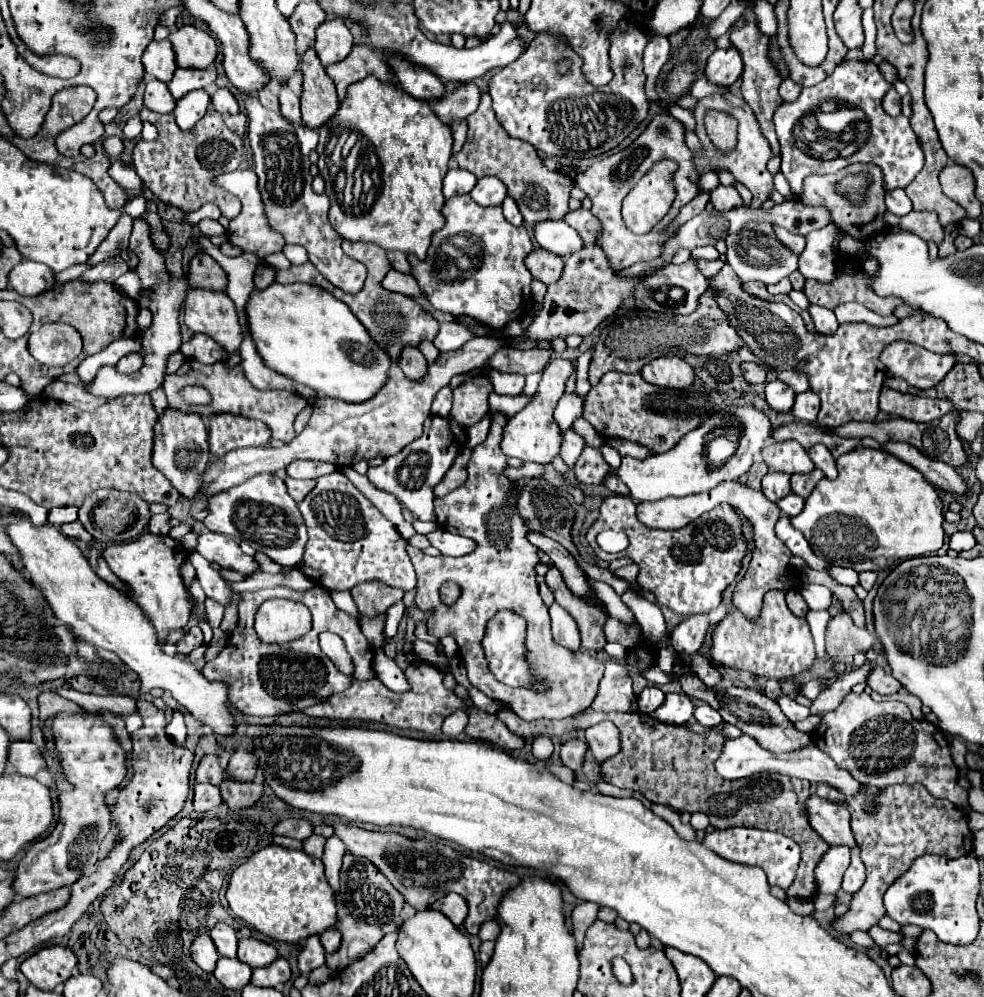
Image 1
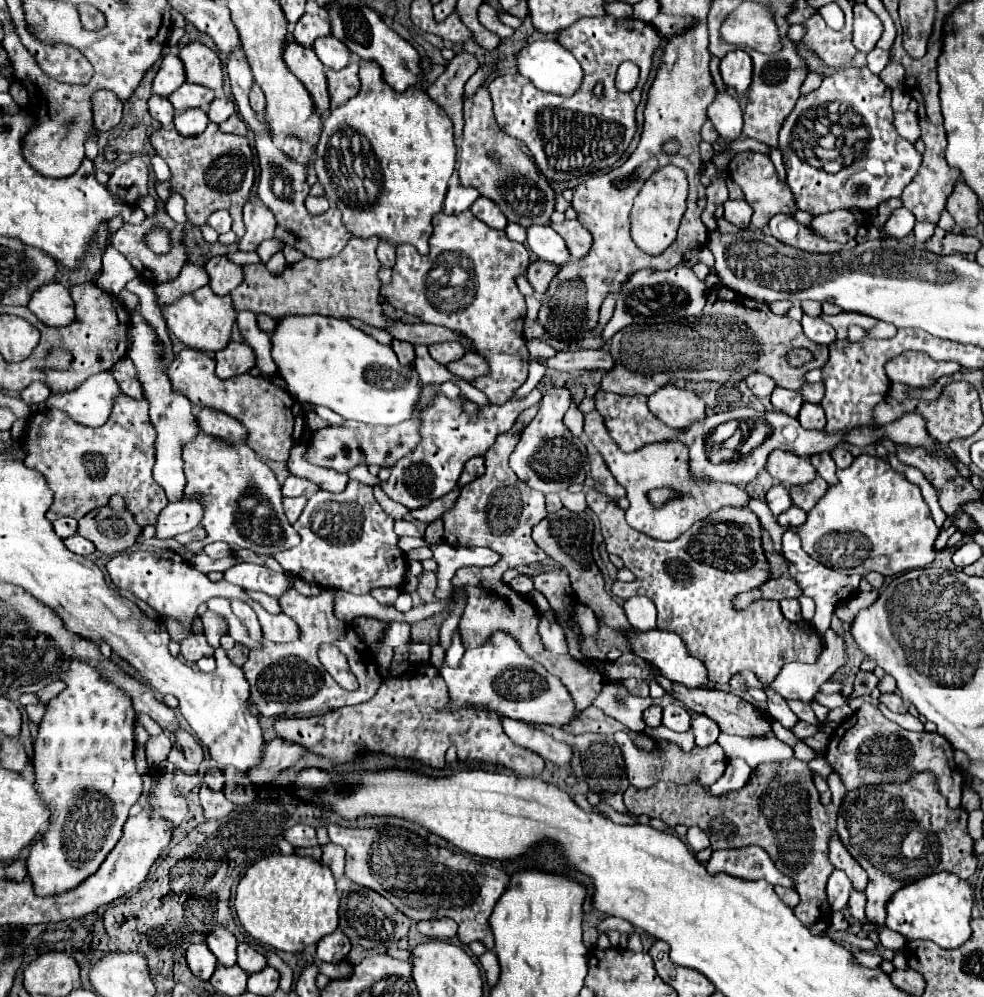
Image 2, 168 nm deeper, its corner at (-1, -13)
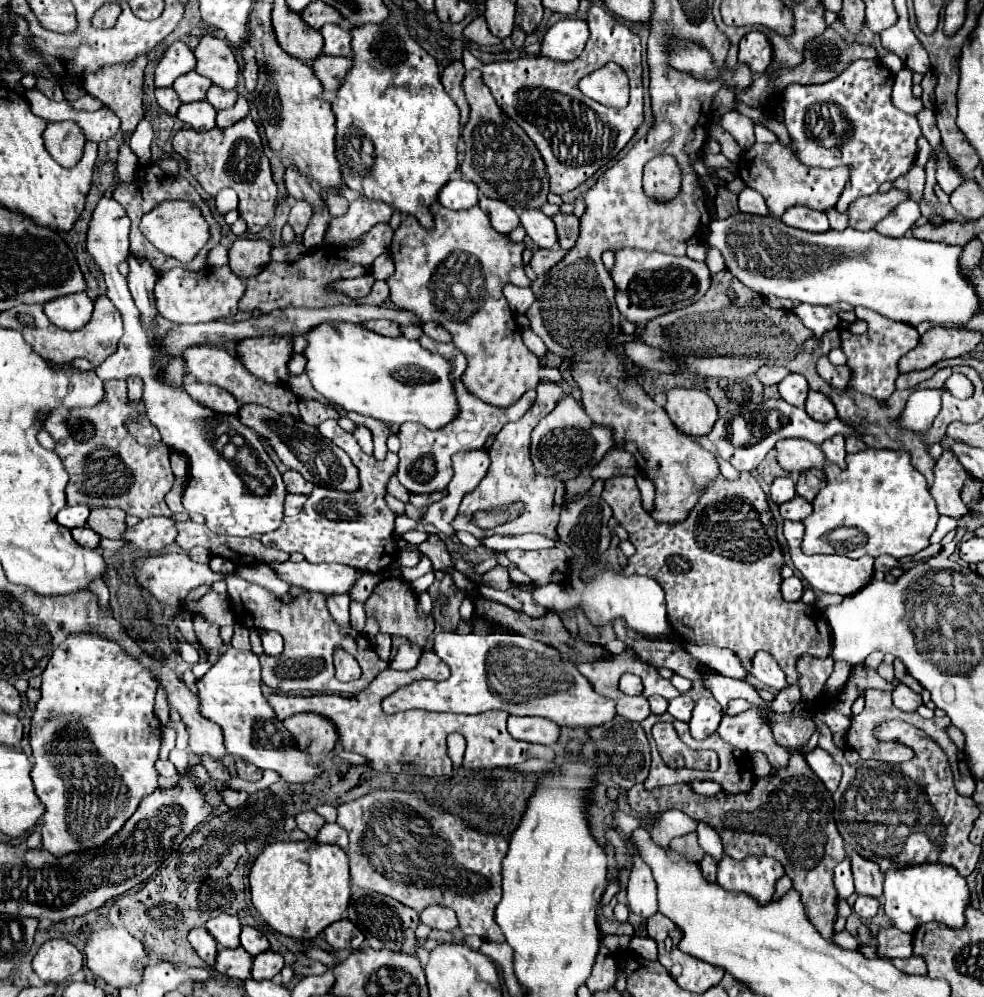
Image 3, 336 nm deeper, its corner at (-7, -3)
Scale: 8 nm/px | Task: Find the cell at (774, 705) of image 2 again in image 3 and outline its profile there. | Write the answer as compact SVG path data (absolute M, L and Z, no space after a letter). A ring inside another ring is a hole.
M758 652L754 656L750 674L756 680L760 680L764 686L768 686L772 692L782 692L782 690L788 688L784 672L776 664L776 660L772 660L772 656L768 656L768 652Z

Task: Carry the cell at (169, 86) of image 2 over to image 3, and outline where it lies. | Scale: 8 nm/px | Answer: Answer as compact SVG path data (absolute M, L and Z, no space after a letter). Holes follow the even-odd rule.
M174 42L162 56L162 60L156 66L156 86L172 86L174 80L190 70L194 70L196 58L192 48L188 48L184 42Z

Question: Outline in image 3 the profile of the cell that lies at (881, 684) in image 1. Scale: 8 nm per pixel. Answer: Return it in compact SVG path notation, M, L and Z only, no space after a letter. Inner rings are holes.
M898 684L898 686L892 690L892 700L894 700L894 704L896 704L900 710L904 710L904 712L914 712L914 710L922 704L920 694L912 692L912 690L910 690L908 686L904 686L904 684Z

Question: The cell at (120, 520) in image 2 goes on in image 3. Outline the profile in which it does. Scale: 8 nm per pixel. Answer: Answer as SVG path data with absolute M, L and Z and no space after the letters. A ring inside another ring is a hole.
M96 508L88 516L88 526L102 538L124 538L126 512L120 508Z

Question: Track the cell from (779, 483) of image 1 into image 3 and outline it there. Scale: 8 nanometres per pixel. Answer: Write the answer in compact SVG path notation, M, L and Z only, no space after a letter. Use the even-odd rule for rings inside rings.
M776 478L770 486L770 498L774 504L782 504L786 500L792 500L796 496L794 480L792 478Z

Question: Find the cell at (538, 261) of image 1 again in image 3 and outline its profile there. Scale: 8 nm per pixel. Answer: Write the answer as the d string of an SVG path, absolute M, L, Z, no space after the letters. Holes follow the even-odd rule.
M538 248L538 250L534 252L532 260L530 260L530 266L532 266L532 270L534 270L538 276L542 276L542 274L546 274L554 264L558 264L558 262L564 258L564 254L566 254L564 248L552 248L552 250L542 250L542 248Z

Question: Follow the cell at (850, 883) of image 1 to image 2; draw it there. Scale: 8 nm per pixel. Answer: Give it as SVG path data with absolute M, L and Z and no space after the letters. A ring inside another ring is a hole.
M852 890L852 894L850 894L850 902L848 902L848 912L850 912L850 916L852 916L854 920L862 922L862 920L866 918L864 908L866 908L866 896L864 896L864 892Z

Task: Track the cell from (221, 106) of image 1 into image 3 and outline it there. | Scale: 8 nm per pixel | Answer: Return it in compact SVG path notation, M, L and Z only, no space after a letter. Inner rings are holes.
M212 86L208 90L208 96L206 100L216 108L216 110L224 110L224 108L230 108L236 104L238 100L238 92L236 90L224 90L220 86Z

